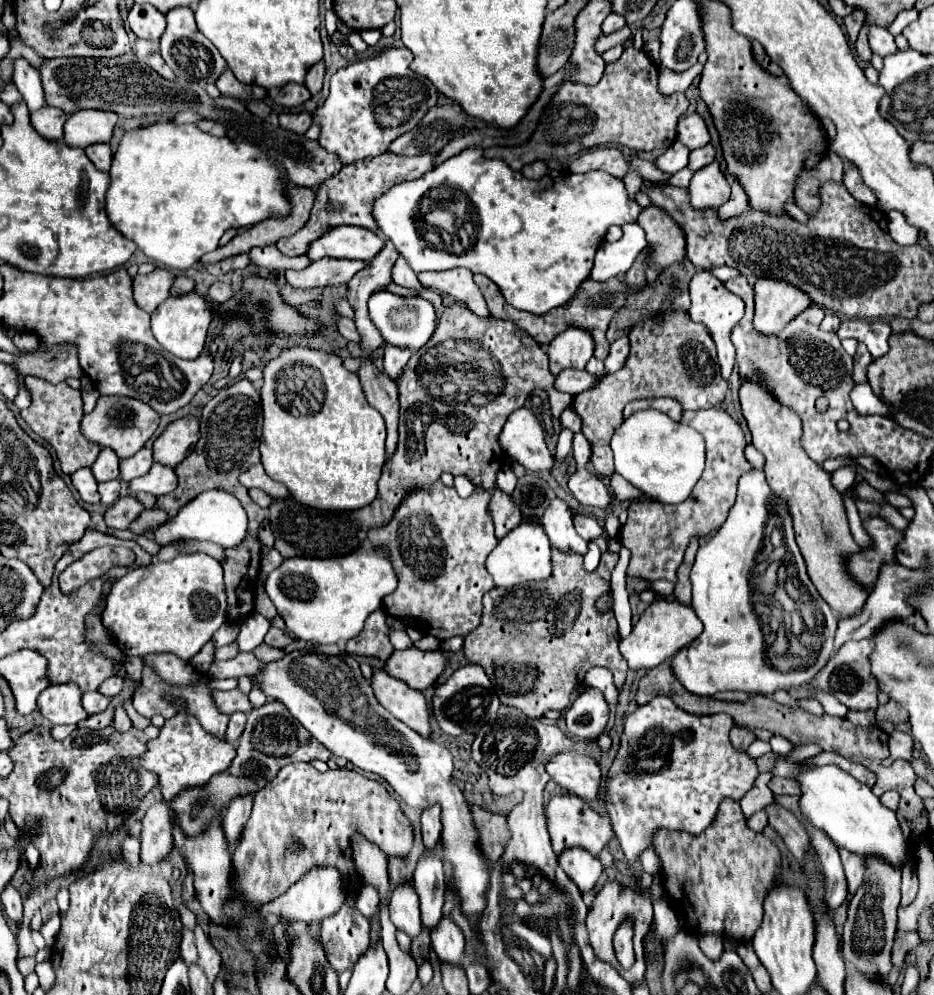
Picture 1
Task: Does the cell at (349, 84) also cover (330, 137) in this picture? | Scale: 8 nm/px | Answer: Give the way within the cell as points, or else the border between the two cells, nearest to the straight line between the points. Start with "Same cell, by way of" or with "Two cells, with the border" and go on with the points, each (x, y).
Same cell, by way of (347, 101), (328, 121)

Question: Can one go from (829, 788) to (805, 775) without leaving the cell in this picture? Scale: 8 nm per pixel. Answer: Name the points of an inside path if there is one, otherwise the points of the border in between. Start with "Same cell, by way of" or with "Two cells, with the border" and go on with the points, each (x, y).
Same cell, by way of (817, 785)

